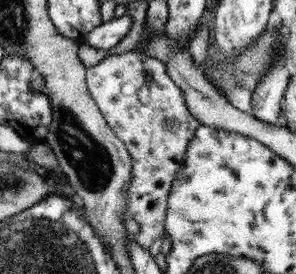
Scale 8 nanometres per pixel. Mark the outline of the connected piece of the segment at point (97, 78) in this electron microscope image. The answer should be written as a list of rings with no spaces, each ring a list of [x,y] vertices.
[[[137,50],[115,53],[86,69],[86,85],[107,124],[131,152],[131,183],[127,185],[127,216],[140,225],[135,240],[145,251],[164,235],[167,198],[183,164],[185,150],[199,121],[191,115],[183,91],[167,74],[165,64]]]

